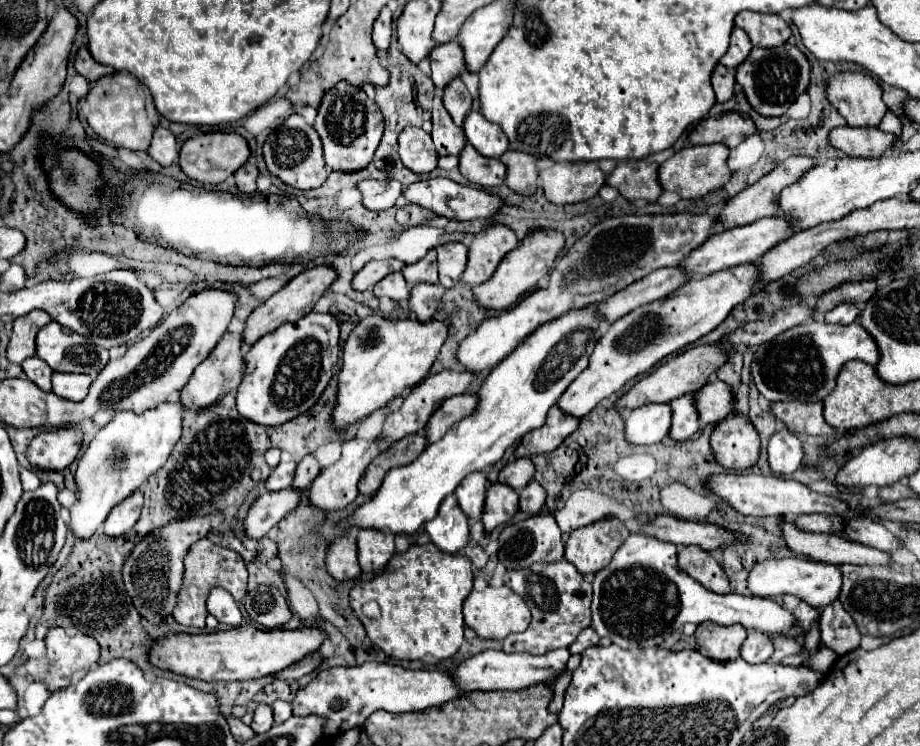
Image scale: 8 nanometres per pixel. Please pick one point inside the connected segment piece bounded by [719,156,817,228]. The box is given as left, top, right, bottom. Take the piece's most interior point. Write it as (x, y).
(761, 200)

